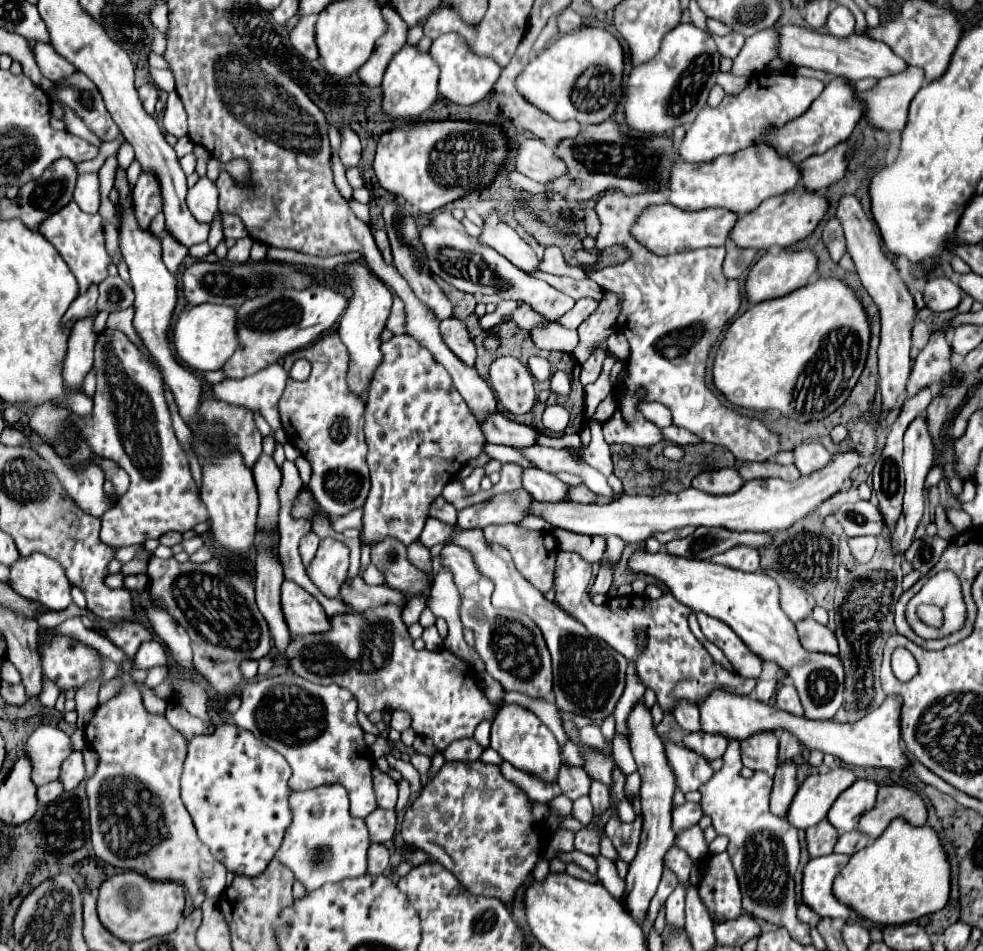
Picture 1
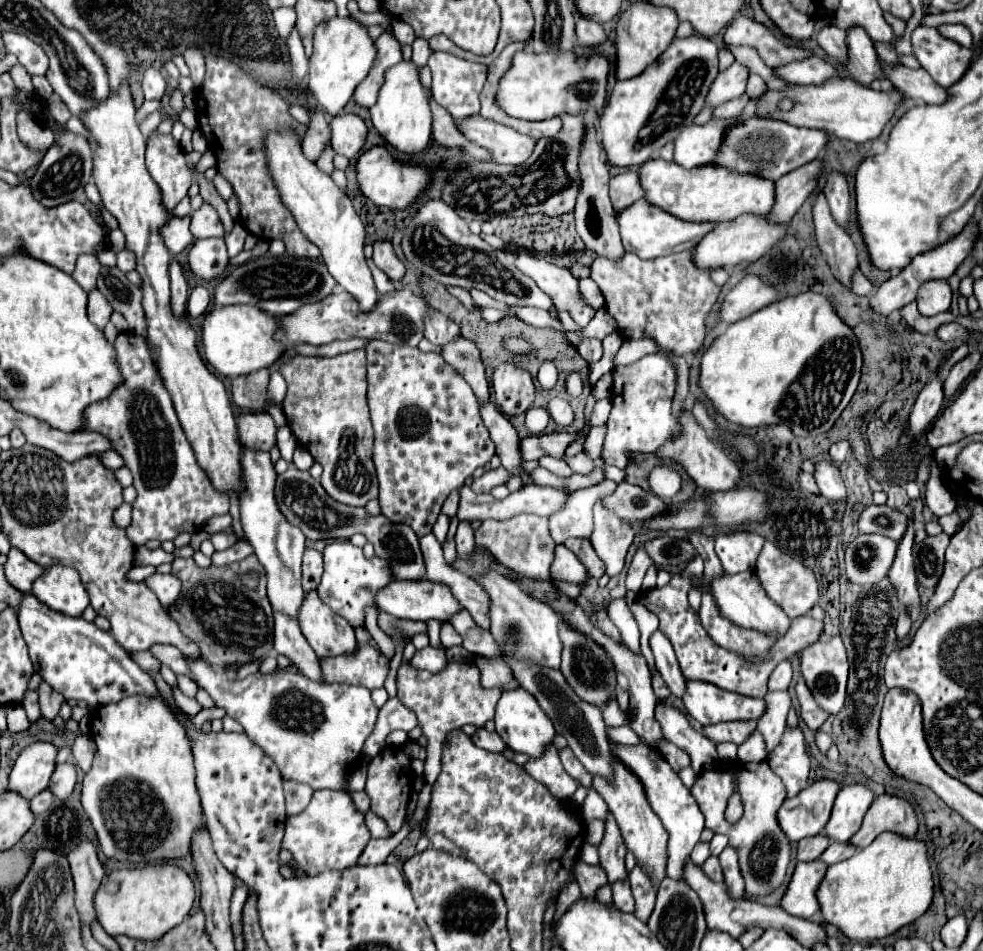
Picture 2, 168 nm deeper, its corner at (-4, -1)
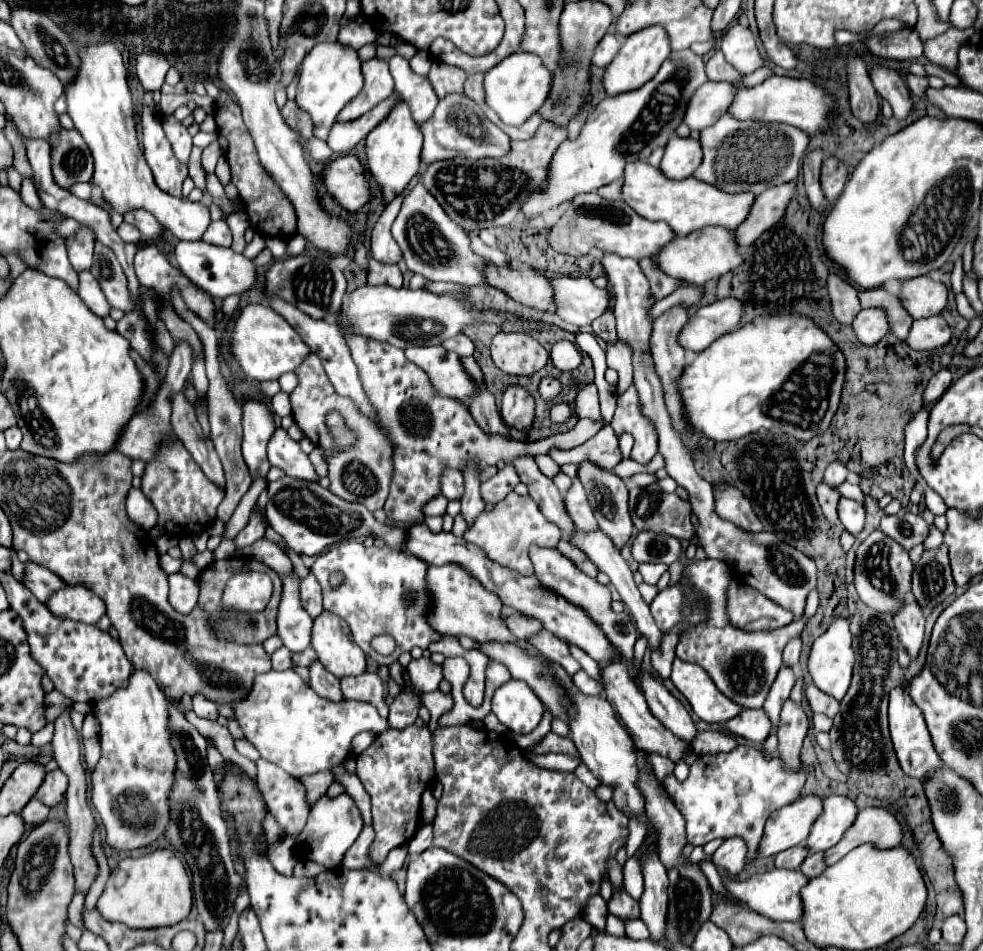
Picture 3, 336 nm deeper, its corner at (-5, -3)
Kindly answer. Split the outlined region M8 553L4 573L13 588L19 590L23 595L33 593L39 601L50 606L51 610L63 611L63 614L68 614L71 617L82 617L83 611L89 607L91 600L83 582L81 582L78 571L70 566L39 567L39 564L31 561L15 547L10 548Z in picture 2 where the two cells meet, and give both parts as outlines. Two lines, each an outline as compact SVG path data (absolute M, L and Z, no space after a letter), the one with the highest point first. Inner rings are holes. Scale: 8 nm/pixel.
M15 547L10 548L8 553L4 565L7 581L23 595L32 593L35 581L46 573L46 568L39 567L39 564L31 561Z
M70 566L46 568L46 573L35 581L32 593L51 610L63 611L71 617L82 617L91 602L78 571Z

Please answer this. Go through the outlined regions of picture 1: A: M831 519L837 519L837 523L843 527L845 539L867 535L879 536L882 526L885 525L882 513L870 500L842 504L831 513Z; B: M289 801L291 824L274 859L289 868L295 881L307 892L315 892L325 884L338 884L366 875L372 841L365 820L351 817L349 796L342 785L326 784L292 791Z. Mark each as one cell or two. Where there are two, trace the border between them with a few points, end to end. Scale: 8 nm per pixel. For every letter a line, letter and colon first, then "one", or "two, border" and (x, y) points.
A: one
B: one

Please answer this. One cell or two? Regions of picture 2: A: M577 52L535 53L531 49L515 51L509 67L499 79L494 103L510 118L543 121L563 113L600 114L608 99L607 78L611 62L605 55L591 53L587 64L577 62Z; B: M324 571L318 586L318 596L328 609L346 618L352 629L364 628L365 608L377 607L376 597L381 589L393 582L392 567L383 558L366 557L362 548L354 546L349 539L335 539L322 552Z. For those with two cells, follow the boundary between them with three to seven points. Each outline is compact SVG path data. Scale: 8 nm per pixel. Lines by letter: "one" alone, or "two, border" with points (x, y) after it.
A: one
B: one

